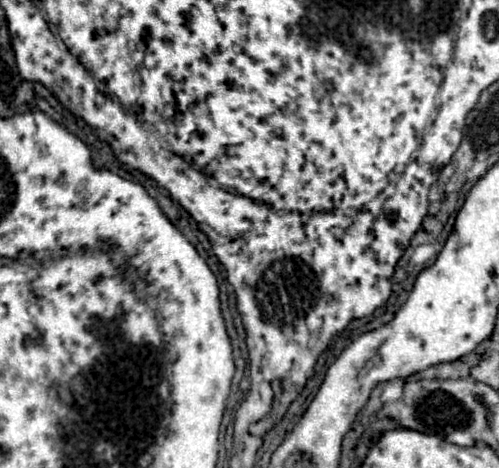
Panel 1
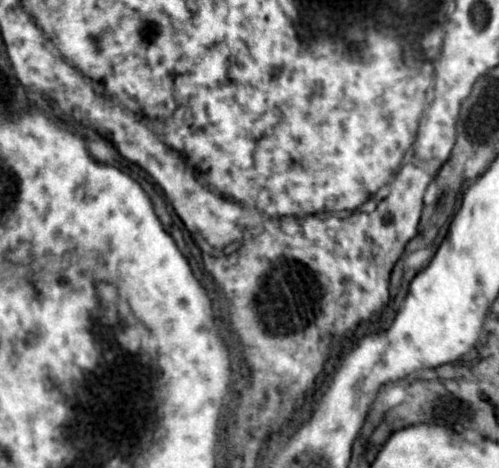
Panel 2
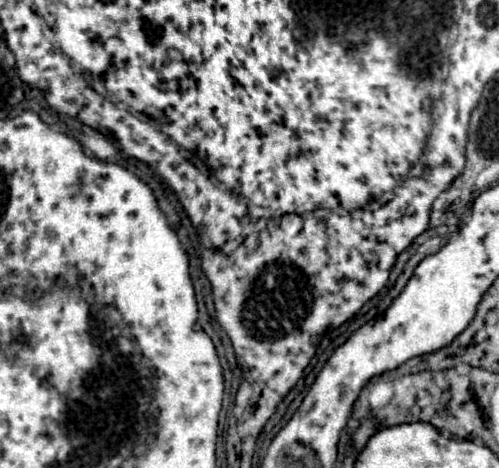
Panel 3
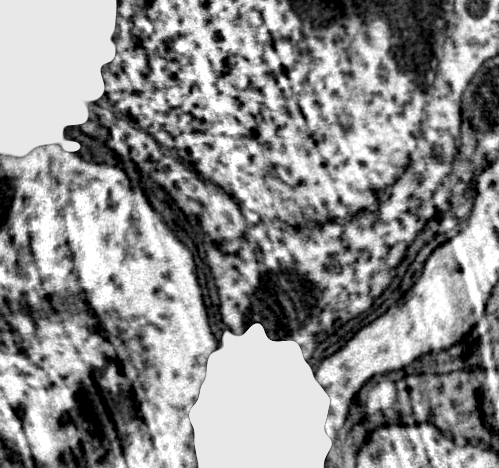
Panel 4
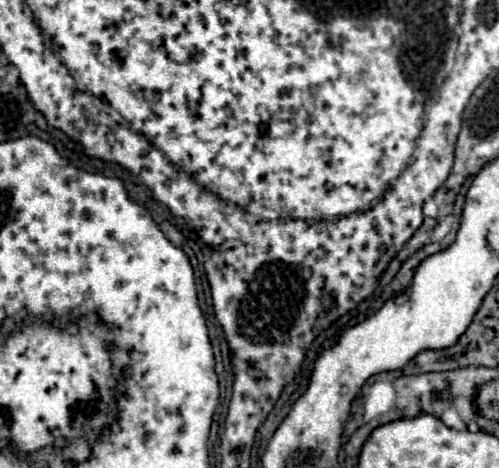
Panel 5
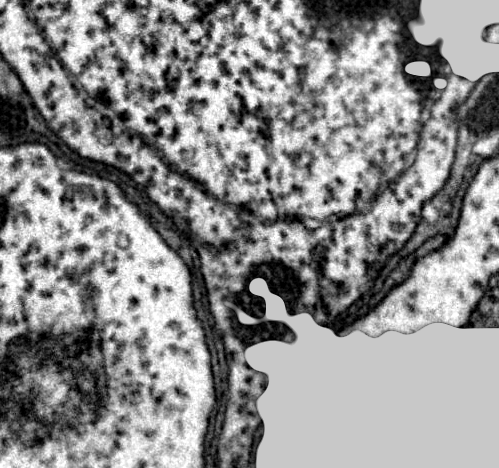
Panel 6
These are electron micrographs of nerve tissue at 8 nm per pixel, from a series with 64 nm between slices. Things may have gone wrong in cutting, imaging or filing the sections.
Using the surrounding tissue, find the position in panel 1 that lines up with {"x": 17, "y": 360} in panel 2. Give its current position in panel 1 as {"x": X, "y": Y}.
{"x": 14, "y": 360}

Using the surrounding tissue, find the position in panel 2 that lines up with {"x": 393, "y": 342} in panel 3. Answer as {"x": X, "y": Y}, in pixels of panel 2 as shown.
{"x": 399, "y": 352}

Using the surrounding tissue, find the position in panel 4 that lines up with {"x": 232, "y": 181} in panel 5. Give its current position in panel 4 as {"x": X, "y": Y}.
{"x": 229, "y": 174}

